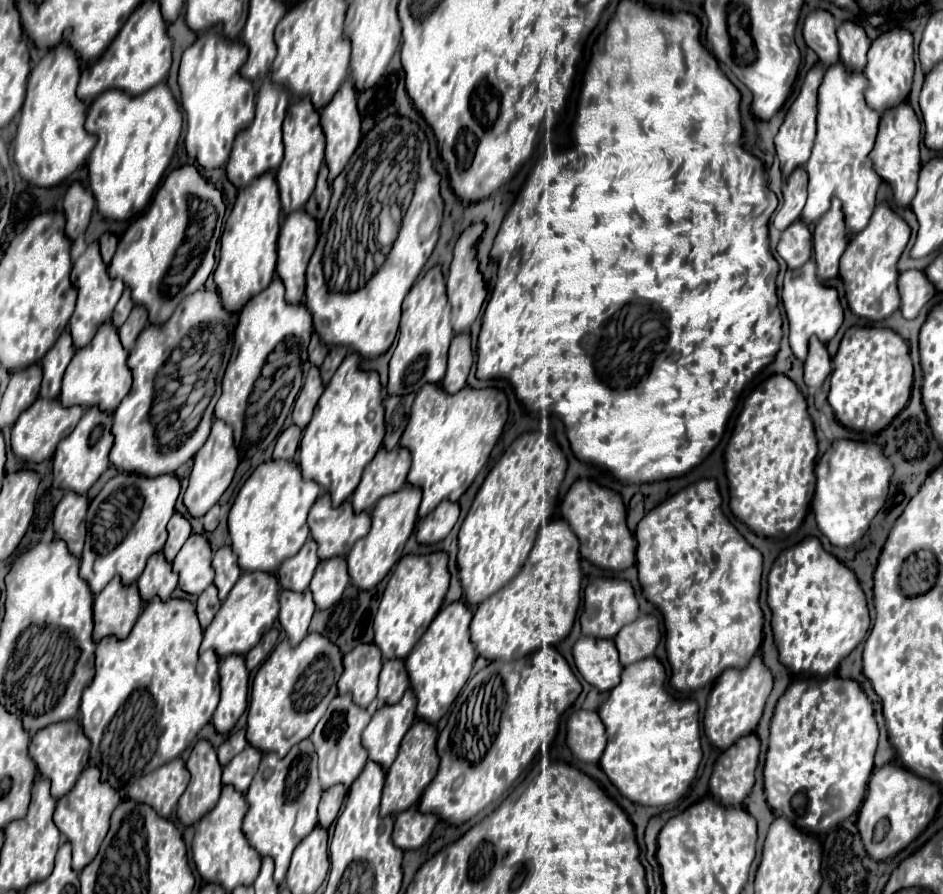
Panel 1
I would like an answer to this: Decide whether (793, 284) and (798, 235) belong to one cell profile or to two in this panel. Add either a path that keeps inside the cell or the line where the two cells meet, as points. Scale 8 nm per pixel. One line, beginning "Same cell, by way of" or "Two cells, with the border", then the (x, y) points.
Two cells, with the border (788, 270), (798, 270), (800, 269), (800, 267), (803, 267), (809, 260), (812, 259)

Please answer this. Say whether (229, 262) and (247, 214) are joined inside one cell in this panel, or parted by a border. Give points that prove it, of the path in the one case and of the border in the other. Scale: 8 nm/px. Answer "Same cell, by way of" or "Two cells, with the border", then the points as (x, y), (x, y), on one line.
Same cell, by way of (235, 254)

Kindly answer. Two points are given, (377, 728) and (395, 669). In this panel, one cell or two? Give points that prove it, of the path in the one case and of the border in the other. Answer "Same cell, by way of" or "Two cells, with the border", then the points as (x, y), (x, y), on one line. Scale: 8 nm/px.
Two cells, with the border (376, 709), (381, 709), (383, 706), (395, 705), (397, 702), (400, 702), (400, 699), (404, 696), (405, 690), (408, 690), (409, 688)

